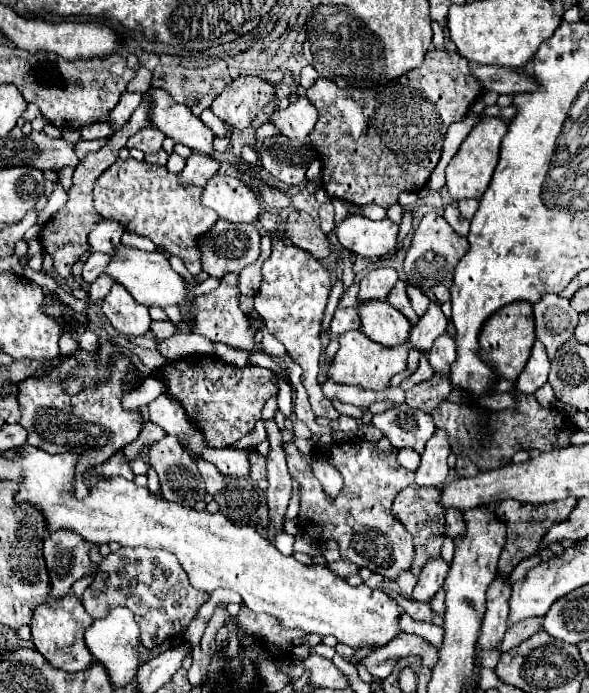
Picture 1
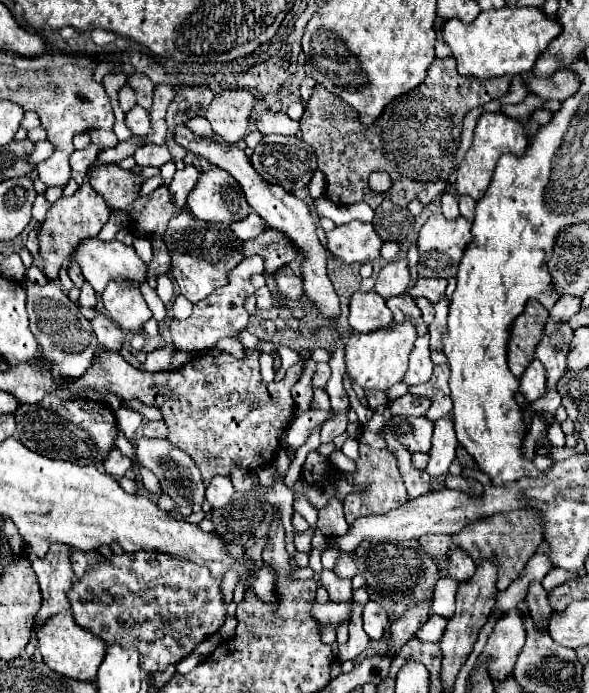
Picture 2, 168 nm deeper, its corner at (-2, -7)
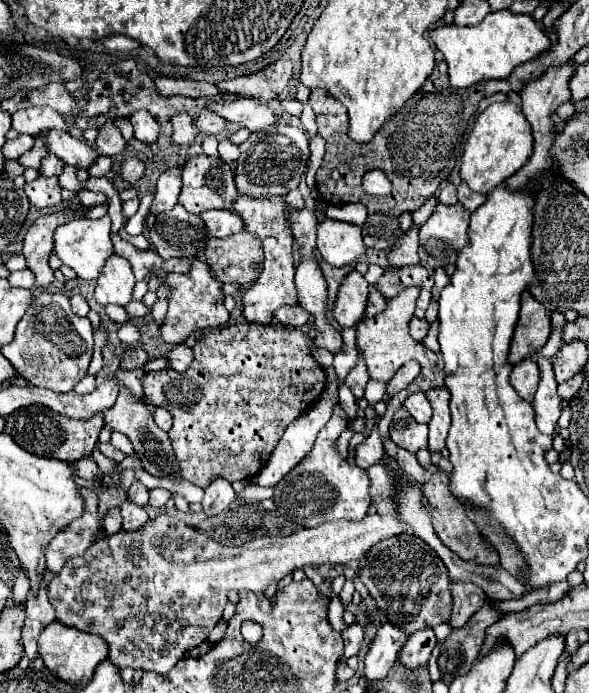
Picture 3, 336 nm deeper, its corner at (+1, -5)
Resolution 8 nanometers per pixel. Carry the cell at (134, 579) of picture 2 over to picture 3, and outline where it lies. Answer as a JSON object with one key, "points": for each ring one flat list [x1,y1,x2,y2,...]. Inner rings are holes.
{"points":[[367,513,363,519,359,521,335,521,335,523,323,523,319,527,313,527,313,529,301,529,301,531,295,531,293,535,289,537,257,537,249,543,245,543,243,547,227,547,227,545,221,545,217,541,213,541,211,537,199,533,195,527,187,525,185,521,173,517,173,515,157,515,153,519,149,519,145,525,137,527,135,531,119,531,115,535,107,535,103,537,101,541,93,543,85,555,81,557,73,557,69,559,63,569,51,579,51,583,47,585,47,595,49,595,49,601,55,609,55,617,57,621,69,625,69,627,75,627,79,631,85,631,85,633,95,633,95,635,101,635,107,643,109,643,109,659,113,665,117,667,131,667,131,669,143,669,143,671,157,671,157,673,167,673,171,667,175,667,177,661,181,661,183,657,187,657,187,653,201,645,207,635,211,633,211,629,221,621,221,615,223,615,223,609,227,605,227,595,229,591,249,591,249,593,263,593,271,583,279,583,285,575,293,573,295,569,299,567,305,567,305,565,325,565,325,563,331,563,331,565,347,565,349,561,353,559,359,559,365,551,369,551,373,545,377,545,379,541,383,539,389,539,389,537,395,537,399,535,399,531,403,529,403,523,397,521,395,517,391,515,377,515,377,513]]}

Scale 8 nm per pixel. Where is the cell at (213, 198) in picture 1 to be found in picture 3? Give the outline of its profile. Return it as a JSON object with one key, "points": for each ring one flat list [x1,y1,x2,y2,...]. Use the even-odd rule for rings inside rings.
{"points":[[195,155,189,157,183,165,183,187,181,187,181,195,179,195,179,203,199,215,207,209,231,209,231,205,237,199,237,191,235,191,235,181,233,181,233,171,231,167,219,159,219,157,207,157,207,155]]}

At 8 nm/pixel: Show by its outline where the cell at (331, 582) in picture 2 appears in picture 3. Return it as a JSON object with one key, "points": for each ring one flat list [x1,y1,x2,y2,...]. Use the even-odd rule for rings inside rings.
{"points":[[333,595,331,601,329,601,329,623,331,623,331,627,333,627,335,631,347,629,347,623,343,621,343,611,345,611,345,607,341,605,339,597]]}

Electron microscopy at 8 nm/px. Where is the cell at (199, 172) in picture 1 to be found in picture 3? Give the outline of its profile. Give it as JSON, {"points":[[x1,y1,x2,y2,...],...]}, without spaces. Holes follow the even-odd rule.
{"points":[[171,167,159,177,157,189,155,189,155,199,151,203,151,213,153,215,169,211,177,203,177,197,179,197,179,191,181,191,179,175,181,175,181,169,179,167]]}

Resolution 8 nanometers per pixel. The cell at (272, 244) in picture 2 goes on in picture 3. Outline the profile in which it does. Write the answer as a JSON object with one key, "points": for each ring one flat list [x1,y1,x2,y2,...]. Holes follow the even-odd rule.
{"points":[[245,231,223,239,211,237,205,247,205,263,217,281,245,287,259,277,263,245,255,235,247,235]]}

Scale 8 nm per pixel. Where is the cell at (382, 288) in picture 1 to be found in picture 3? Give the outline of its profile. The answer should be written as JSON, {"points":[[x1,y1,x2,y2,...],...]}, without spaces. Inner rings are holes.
{"points":[[411,227,391,249,389,253,389,265,391,267,403,267,403,265,419,265,417,255,417,235,419,229]]}

